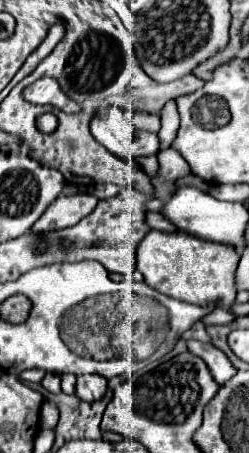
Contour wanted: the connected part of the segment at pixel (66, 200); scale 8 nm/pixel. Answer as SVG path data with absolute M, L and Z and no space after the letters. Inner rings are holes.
M75 194L75 196L59 196L51 208L33 224L33 232L51 232L59 228L69 228L77 224L81 218L91 214L97 198L91 194Z

